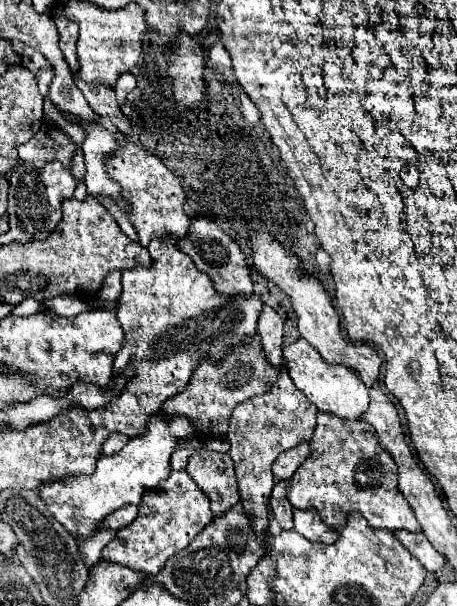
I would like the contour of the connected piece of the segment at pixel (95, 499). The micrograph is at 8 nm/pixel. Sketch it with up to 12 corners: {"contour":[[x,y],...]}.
{"contour":[[160,411],[92,475],[38,489],[52,517],[86,539],[104,515],[140,505],[196,437]]}

